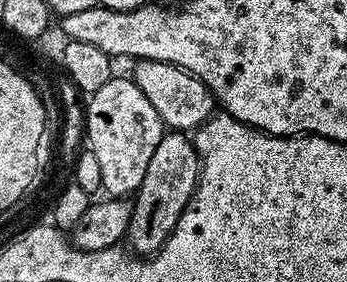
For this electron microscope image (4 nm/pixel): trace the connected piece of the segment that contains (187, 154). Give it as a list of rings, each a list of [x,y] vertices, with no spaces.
[[[164,131],[161,142],[157,142],[157,150],[153,150],[153,158],[149,158],[149,167],[145,170],[145,178],[141,178],[139,191],[133,196],[131,221],[125,237],[132,253],[144,258],[150,257],[173,234],[199,183],[200,163],[192,137],[188,133]]]

